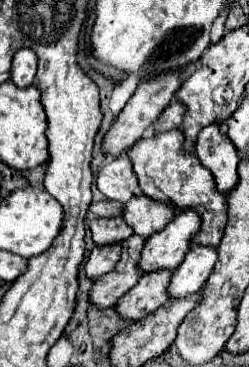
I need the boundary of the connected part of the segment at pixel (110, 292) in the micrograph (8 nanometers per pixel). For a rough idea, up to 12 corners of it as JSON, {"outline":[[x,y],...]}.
{"outline":[[133,234],[123,242],[125,258],[101,276],[89,292],[99,308],[139,282],[139,254],[145,240]]}

